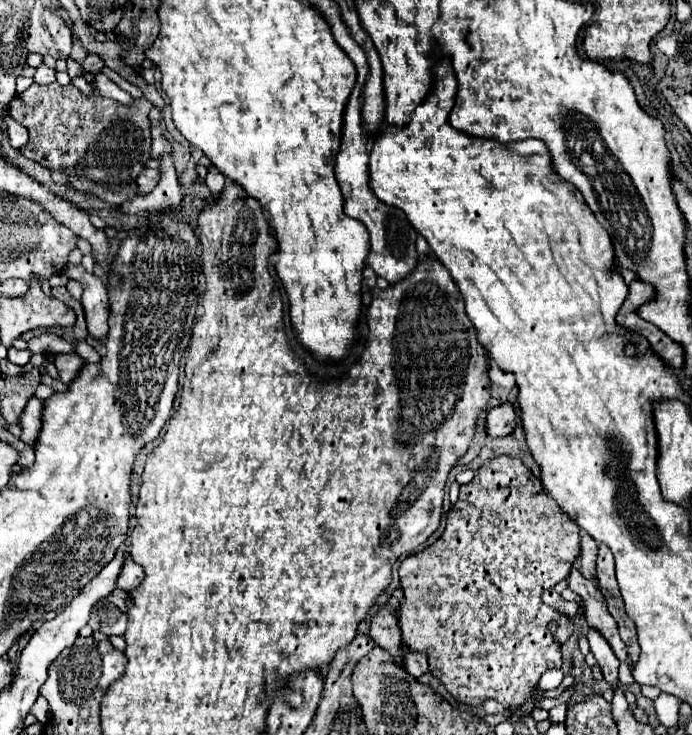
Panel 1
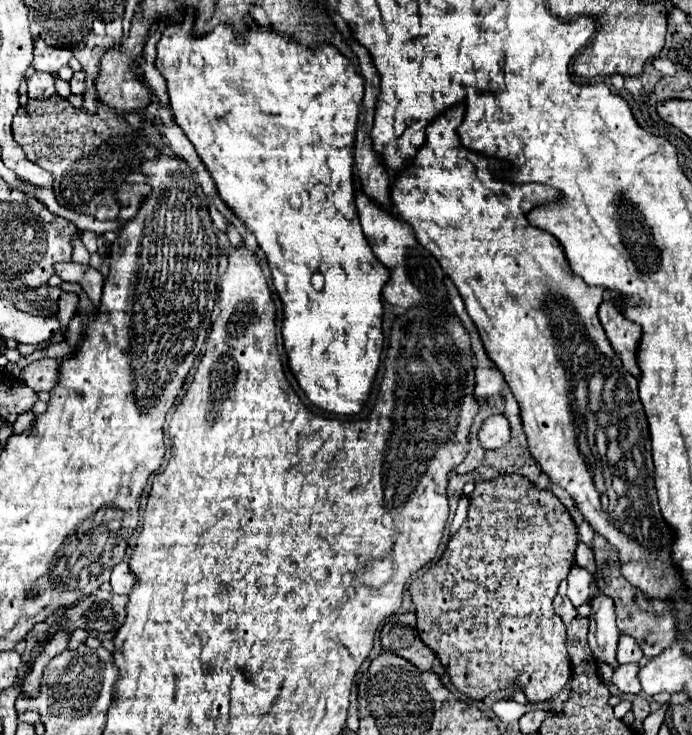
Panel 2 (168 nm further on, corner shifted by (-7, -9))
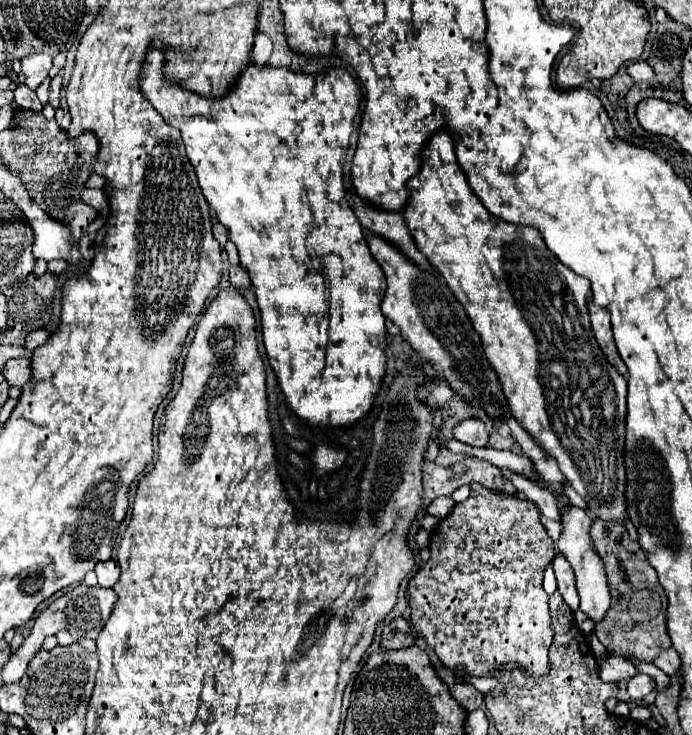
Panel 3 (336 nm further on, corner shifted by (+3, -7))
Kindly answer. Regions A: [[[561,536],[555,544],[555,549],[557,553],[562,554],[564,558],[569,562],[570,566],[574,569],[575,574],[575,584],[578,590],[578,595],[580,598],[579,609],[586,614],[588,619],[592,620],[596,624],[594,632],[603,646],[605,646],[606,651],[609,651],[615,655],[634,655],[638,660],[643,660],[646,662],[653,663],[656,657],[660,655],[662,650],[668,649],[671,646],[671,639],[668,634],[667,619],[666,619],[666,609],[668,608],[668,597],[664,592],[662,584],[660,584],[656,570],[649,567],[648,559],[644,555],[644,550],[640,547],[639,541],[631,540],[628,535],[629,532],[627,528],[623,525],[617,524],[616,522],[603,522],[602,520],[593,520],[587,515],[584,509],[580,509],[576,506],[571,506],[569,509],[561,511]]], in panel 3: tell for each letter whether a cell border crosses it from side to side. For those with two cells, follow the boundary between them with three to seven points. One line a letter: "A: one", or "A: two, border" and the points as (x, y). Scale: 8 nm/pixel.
A: two, border (593, 520), (588, 535), (593, 550), (603, 565), (610, 597), (605, 616), (596, 625)

